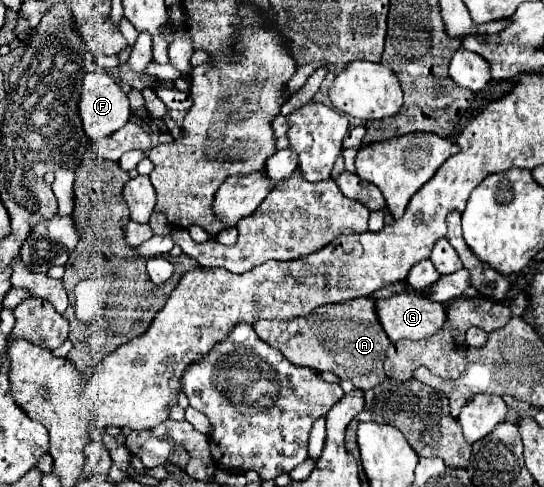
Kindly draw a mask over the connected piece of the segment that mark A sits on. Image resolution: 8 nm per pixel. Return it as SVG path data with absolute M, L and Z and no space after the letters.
M370 297L324 305L306 317L290 321L256 321L254 331L264 343L278 349L290 363L312 371L330 371L342 381L352 381L352 385L360 391L368 391L386 379L382 365L390 339L384 335L374 309L374 299Z

